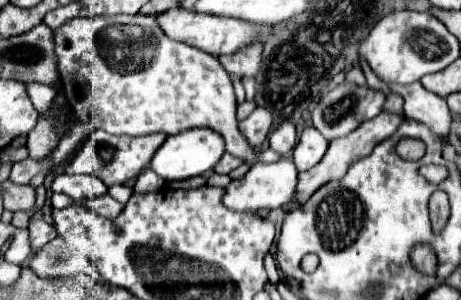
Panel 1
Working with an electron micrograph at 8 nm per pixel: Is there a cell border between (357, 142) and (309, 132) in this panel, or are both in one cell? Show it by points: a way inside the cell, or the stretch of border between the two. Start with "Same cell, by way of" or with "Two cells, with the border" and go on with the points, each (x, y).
Two cells, with the border (298, 173), (310, 170), (311, 168), (313, 168), (313, 166), (316, 166), (324, 158), (325, 152), (328, 150), (330, 143)

